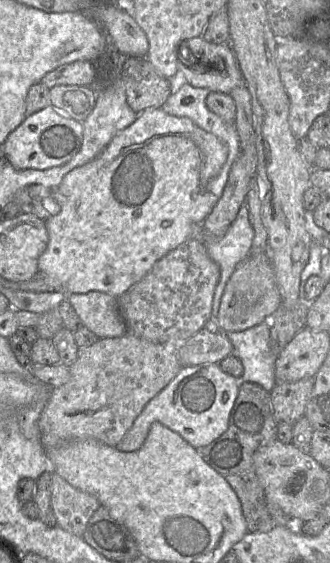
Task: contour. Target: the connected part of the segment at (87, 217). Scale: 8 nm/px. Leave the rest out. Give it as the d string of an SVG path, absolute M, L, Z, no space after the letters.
M148 108L138 115L135 122L119 132L95 159L70 171L57 187L60 211L46 221L49 243L46 251L38 259L38 269L57 279L67 294L99 291L115 298L120 297L146 276L155 263L170 251L191 238L199 238L202 234L199 229L203 221L219 199L209 191L209 183L218 175L227 159L228 149L224 143L215 135L199 128L191 119L169 115L162 108Z

